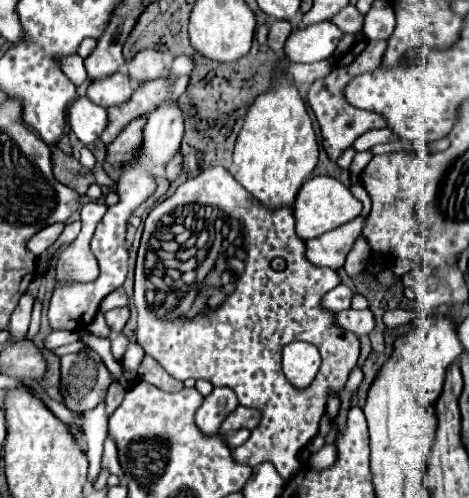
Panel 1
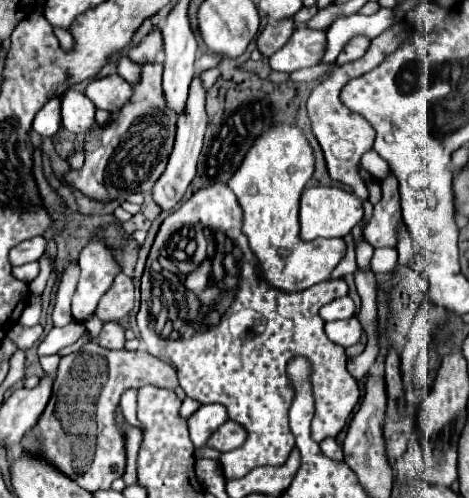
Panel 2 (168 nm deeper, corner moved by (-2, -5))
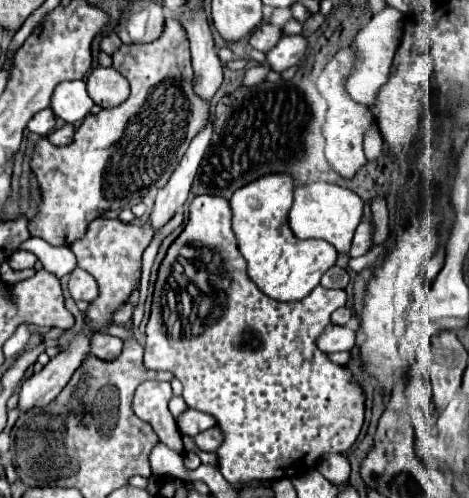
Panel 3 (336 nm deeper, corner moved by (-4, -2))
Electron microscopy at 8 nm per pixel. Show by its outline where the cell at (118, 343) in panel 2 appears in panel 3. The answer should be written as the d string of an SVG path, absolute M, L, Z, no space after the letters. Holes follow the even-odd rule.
M98 332L92 336L90 352L100 360L116 360L122 352L122 340L114 338L106 332Z

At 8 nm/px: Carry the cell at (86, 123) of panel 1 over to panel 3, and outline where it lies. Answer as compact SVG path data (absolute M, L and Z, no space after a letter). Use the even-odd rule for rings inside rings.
M70 80L56 86L50 102L52 112L70 124L84 120L90 114L92 106L94 102L88 96L86 84L82 80Z

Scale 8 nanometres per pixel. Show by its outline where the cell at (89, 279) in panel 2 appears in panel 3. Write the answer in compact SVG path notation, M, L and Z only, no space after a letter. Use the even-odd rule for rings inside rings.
M74 268L70 272L68 290L70 290L70 294L72 294L74 300L92 302L98 296L98 284L96 284L94 276L90 276L88 272L84 272L82 268Z

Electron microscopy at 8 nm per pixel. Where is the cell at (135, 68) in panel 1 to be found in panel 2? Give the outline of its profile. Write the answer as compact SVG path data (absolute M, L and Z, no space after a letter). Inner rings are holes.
M154 29L154 31L150 31L150 35L146 35L146 37L142 39L142 43L140 43L138 47L132 47L132 49L130 49L128 57L142 67L142 65L146 65L146 63L156 63L156 61L160 61L162 49L164 49L162 35L160 35L158 29Z

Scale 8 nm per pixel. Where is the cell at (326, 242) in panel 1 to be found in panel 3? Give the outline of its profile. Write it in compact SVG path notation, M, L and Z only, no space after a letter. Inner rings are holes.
M286 174L264 176L256 182L234 192L232 229L238 248L248 264L248 276L270 298L292 302L308 296L318 284L322 274L334 266L336 248L324 240L298 240L288 226L288 210L292 206L294 180Z

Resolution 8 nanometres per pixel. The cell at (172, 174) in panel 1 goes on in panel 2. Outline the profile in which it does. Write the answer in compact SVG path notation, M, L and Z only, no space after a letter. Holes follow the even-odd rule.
M198 75L194 77L192 85L190 85L190 95L188 95L188 103L186 103L186 111L182 117L178 117L176 123L176 141L174 141L174 149L170 153L166 171L160 175L160 179L156 181L152 195L154 201L162 207L162 209L172 209L186 193L190 181L196 175L196 163L198 163L198 155L202 149L202 139L204 139L204 131L206 131L206 111L204 111L204 99L206 99L206 89L202 87Z

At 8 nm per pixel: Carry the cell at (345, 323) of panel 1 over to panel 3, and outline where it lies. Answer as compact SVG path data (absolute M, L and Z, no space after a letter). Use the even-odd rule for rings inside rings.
M328 324L328 328L318 336L316 346L330 354L330 352L340 352L340 350L352 350L354 348L354 330L350 330L348 326L332 326Z

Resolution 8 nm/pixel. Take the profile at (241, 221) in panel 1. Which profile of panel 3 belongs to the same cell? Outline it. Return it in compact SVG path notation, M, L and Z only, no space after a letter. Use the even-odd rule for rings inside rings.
M196 196L194 202L190 204L190 218L188 218L188 224L184 228L184 232L178 236L178 240L170 246L160 270L158 270L157 280L155 283L155 289L153 293L152 309L149 316L149 320L146 324L146 352L144 352L144 366L150 368L150 370L168 370L172 372L184 386L184 394L182 398L186 400L186 404L190 408L196 408L196 410L202 410L206 414L212 414L218 422L218 428L224 436L220 448L216 450L216 456L218 456L218 468L222 472L222 476L228 480L228 482L244 482L244 480L280 480L280 478L290 478L290 476L296 476L296 474L304 474L308 470L312 470L322 456L326 454L332 454L332 452L346 452L358 438L360 434L360 428L362 428L362 422L364 422L364 394L362 390L352 382L352 374L344 368L344 366L338 366L334 362L328 360L328 356L324 352L320 352L316 348L316 338L322 334L322 330L330 324L330 314L336 310L336 308L342 308L344 302L346 302L346 292L344 290L328 290L328 288L322 288L322 286L316 286L308 298L304 300L298 300L298 302L280 302L280 300L274 300L274 298L268 298L266 294L262 294L256 284L252 284L252 280L248 278L246 274L246 260L244 256L240 254L238 250L238 244L236 244L236 236L232 232L232 208L228 204L226 198L220 198L220 196ZM166 288L172 288L172 290L180 290L180 296L182 296L182 304L188 306L188 314L184 316L182 314L182 330L180 334L168 334L166 326L164 326L164 320L162 320L162 294Z

